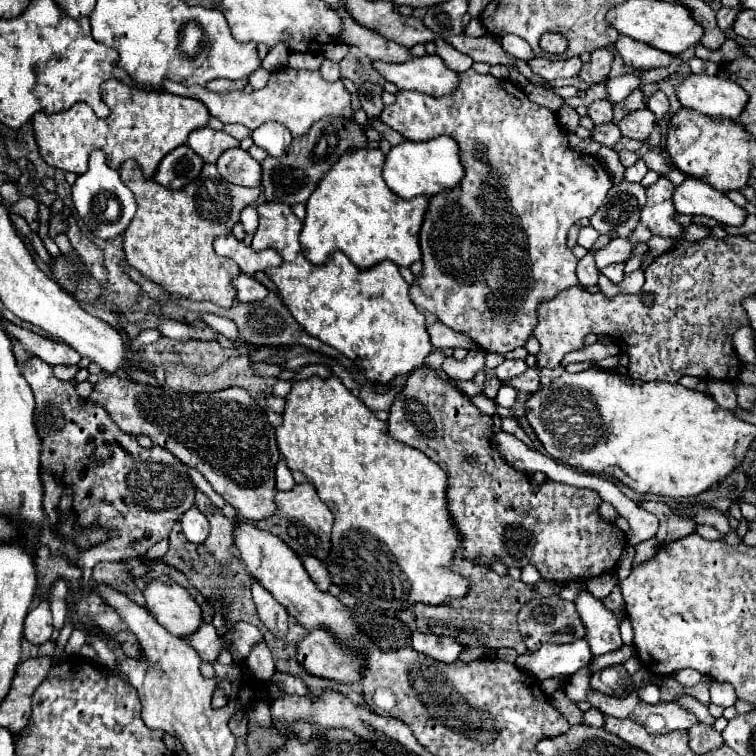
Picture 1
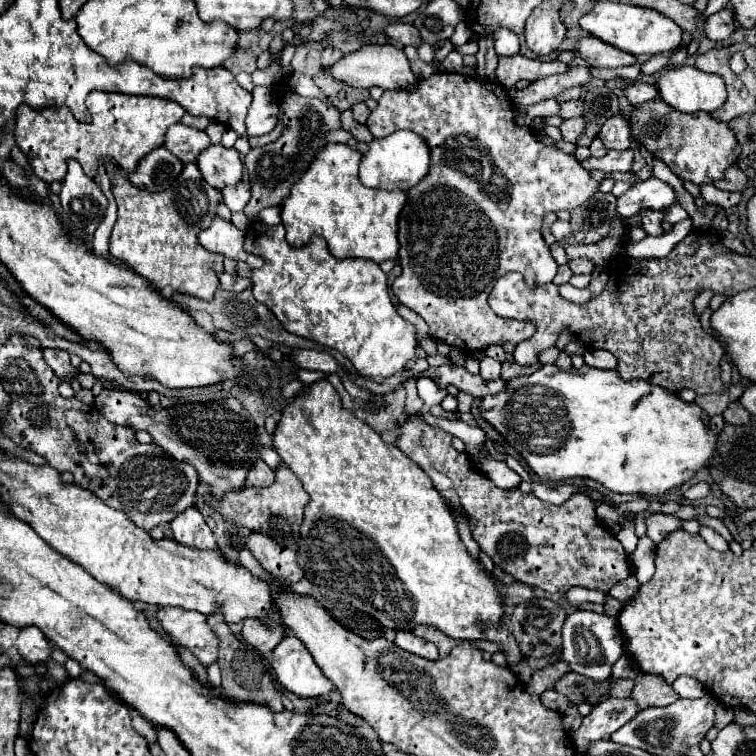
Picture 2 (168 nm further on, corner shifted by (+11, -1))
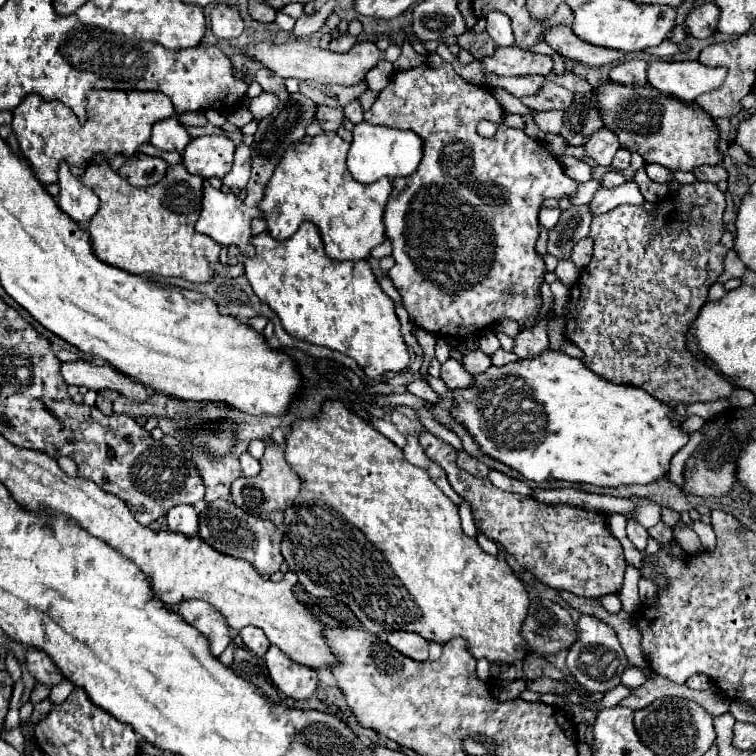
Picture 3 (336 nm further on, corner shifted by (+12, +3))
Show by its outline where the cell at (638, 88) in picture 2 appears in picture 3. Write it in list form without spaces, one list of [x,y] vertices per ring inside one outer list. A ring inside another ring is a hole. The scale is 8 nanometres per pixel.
[[[626,60],[610,70],[610,78],[620,84],[632,84],[632,86],[644,86],[646,80],[646,62],[644,60]]]

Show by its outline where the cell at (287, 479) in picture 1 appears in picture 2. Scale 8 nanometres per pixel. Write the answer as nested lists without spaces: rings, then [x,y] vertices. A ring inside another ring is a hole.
[[[257,460],[255,466],[247,474],[247,484],[251,484],[251,486],[261,486],[263,488],[263,486],[273,484],[273,480],[275,480],[275,472],[263,460]]]

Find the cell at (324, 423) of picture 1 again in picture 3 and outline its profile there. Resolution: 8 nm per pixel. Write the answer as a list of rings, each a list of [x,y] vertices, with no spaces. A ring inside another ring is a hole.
[[[326,402],[322,408],[322,414],[316,420],[296,420],[290,428],[290,434],[286,438],[286,460],[290,466],[294,466],[296,474],[302,480],[302,490],[298,496],[298,506],[292,506],[284,512],[284,522],[282,522],[282,556],[290,568],[298,576],[298,582],[306,588],[308,594],[316,598],[336,598],[344,602],[360,620],[362,628],[382,636],[388,632],[404,630],[404,632],[416,632],[424,640],[434,640],[438,644],[448,642],[452,638],[464,638],[468,642],[468,650],[476,660],[486,658],[490,664],[516,664],[518,660],[524,660],[526,654],[530,652],[526,640],[520,636],[520,628],[528,616],[530,608],[530,598],[526,592],[526,586],[522,580],[512,572],[512,568],[506,564],[506,560],[486,554],[478,542],[470,536],[464,534],[460,526],[460,516],[458,516],[458,506],[444,496],[444,492],[430,480],[426,470],[412,466],[406,462],[402,448],[398,448],[394,442],[390,442],[386,436],[382,436],[374,426],[370,426],[366,420],[360,416],[352,414],[346,410],[342,402]]]

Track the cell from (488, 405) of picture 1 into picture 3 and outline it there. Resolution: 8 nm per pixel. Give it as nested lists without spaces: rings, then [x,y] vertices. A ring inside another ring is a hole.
[[[416,378],[414,382],[410,382],[410,384],[406,386],[406,392],[408,392],[408,394],[414,394],[414,396],[418,396],[418,398],[430,402],[430,404],[436,404],[436,402],[440,400],[440,396],[438,396],[422,378]]]

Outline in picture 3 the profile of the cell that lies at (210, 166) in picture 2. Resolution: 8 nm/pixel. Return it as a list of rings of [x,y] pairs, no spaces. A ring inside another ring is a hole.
[[[226,134],[194,138],[184,150],[184,166],[200,178],[224,178],[234,160],[234,142]]]

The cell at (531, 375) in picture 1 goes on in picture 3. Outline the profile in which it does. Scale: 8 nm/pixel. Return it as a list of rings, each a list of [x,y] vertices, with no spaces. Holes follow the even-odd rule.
[[[448,358],[440,366],[440,378],[444,380],[444,384],[450,390],[454,390],[454,388],[468,388],[472,384],[472,374],[468,374],[466,368],[454,358]]]

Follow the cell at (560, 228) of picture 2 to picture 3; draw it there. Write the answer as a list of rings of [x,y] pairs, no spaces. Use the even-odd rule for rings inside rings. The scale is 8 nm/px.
[[[546,206],[540,208],[540,226],[550,230],[556,226],[558,218],[560,218],[560,208],[546,208]]]

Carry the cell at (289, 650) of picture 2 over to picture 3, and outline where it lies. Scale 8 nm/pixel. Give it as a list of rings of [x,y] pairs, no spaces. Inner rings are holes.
[[[270,646],[264,656],[264,662],[272,684],[288,698],[302,700],[316,692],[318,672],[292,662],[288,656],[284,656],[284,652],[280,652],[280,648]]]

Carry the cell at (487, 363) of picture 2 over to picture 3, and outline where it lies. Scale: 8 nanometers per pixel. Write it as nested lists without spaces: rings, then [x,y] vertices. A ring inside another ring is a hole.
[[[470,350],[470,352],[466,352],[460,362],[464,364],[464,368],[470,374],[480,374],[480,372],[484,372],[484,370],[490,368],[490,356],[486,356],[482,350]]]

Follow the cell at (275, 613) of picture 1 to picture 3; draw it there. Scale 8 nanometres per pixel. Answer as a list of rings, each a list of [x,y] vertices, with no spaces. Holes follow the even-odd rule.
[[[246,626],[246,628],[242,628],[240,630],[240,638],[242,638],[242,644],[248,648],[248,650],[252,650],[256,656],[264,656],[266,654],[266,650],[270,648],[270,642],[268,642],[268,638],[264,636],[264,632],[260,630],[260,628],[256,628],[256,626]]]

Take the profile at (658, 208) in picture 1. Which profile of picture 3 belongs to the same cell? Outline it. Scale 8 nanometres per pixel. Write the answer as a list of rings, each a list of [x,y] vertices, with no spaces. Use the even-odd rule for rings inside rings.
[[[694,182],[694,184],[684,184],[678,188],[678,192],[668,192],[668,196],[656,204],[654,212],[646,212],[642,206],[632,206],[632,204],[624,204],[618,206],[610,212],[604,212],[600,216],[592,218],[592,226],[590,226],[590,238],[594,240],[594,256],[592,262],[580,272],[578,282],[570,288],[570,300],[568,300],[568,308],[570,308],[570,317],[565,326],[565,332],[568,339],[570,328],[570,342],[574,346],[578,346],[584,356],[582,362],[586,368],[590,368],[592,372],[596,372],[598,376],[602,376],[604,380],[612,382],[612,384],[630,384],[630,386],[638,386],[642,390],[646,390],[650,396],[654,396],[656,400],[668,404],[670,408],[676,408],[678,404],[692,404],[692,402],[712,402],[718,398],[728,398],[730,392],[734,390],[734,386],[730,382],[726,382],[724,376],[720,376],[714,368],[708,368],[706,364],[702,364],[692,352],[686,350],[686,332],[690,322],[698,316],[700,308],[704,306],[706,298],[708,298],[708,288],[718,280],[718,276],[724,272],[724,256],[726,256],[726,248],[720,244],[720,238],[726,230],[722,214],[726,208],[726,200],[724,194],[718,190],[716,184],[712,182]]]

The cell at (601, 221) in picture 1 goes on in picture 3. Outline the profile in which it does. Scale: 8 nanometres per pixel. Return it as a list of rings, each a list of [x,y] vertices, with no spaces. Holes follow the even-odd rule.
[[[570,206],[564,210],[558,224],[548,230],[548,254],[556,260],[568,260],[574,244],[590,232],[590,222],[592,214],[588,206]]]

